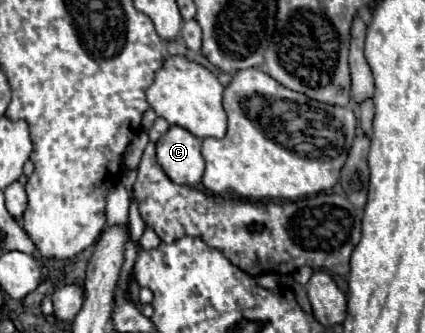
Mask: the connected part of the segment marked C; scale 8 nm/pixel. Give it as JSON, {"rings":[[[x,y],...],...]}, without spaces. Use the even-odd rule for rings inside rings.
{"rings":[[[170,126],[170,130],[156,142],[158,164],[172,182],[196,186],[202,180],[204,160],[200,142],[200,138],[182,126]]]}

